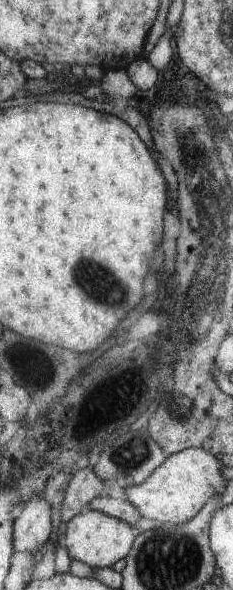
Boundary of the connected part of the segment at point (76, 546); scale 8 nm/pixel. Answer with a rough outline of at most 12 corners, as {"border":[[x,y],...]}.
{"border":[[85,508],[67,523],[71,560],[113,567],[130,553],[130,524]]}

